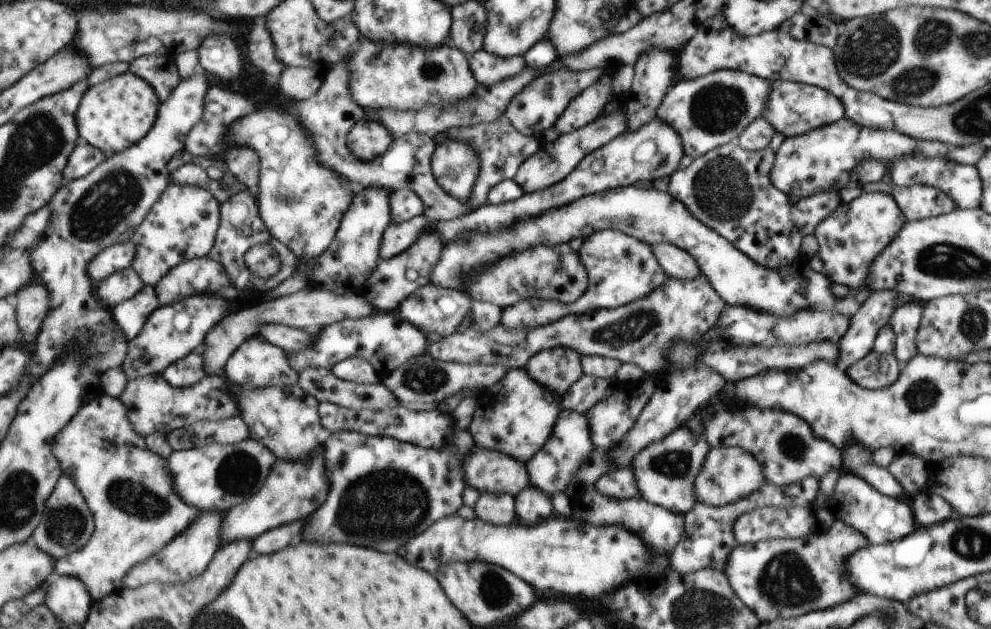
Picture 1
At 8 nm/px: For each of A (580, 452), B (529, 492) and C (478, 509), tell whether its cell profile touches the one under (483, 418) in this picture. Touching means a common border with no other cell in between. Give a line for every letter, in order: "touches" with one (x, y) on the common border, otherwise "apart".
A: touches (546, 440)
B: apart
C: apart

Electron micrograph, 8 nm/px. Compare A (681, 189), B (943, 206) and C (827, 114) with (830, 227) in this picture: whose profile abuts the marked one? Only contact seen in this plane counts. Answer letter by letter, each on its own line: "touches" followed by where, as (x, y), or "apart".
A: touches (825, 217)
B: touches (892, 200)
C: apart

